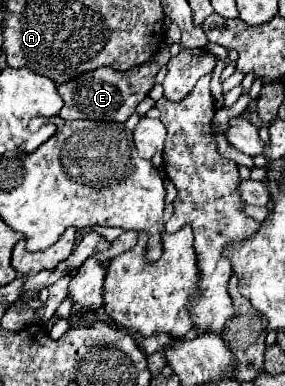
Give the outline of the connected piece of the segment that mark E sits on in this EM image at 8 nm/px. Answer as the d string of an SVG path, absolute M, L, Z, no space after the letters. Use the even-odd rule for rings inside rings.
M159 48L157 58L151 60L149 64L141 64L137 68L131 68L129 72L117 72L113 68L97 68L93 72L85 72L85 76L77 76L69 82L63 82L57 86L65 106L61 108L59 116L63 120L77 120L77 118L87 118L87 120L115 120L115 122L125 122L137 108L137 104L147 96L147 92L153 88L153 78L169 62L171 54L167 48Z

